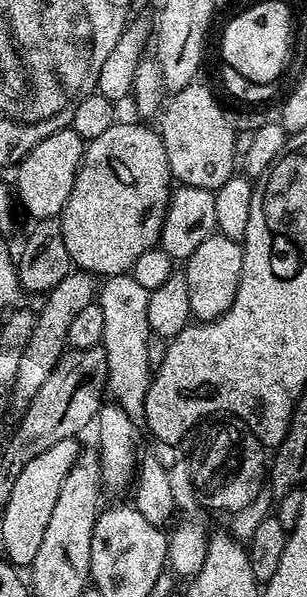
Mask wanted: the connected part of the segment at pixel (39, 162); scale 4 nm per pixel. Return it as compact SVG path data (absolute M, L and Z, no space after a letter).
M67 127L48 135L48 139L40 139L40 143L36 143L36 147L32 147L32 151L28 151L28 155L24 155L24 159L18 162L16 201L31 213L31 218L54 219L61 214L64 203L68 203L68 195L72 195L72 183L76 183L86 147L87 142L76 135L74 129Z

